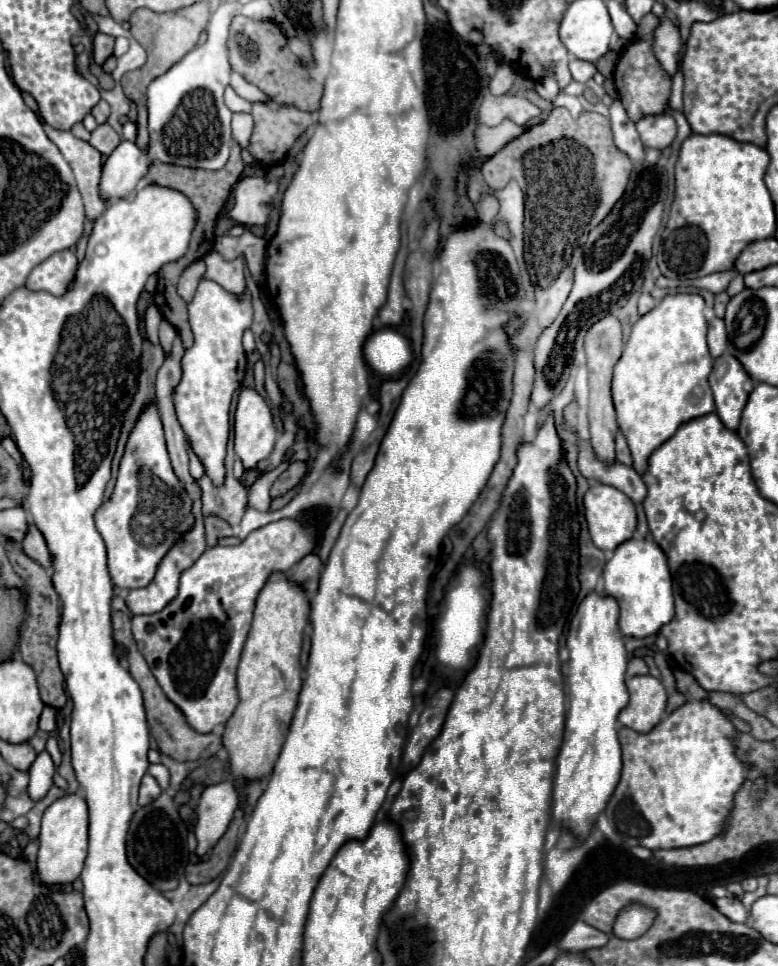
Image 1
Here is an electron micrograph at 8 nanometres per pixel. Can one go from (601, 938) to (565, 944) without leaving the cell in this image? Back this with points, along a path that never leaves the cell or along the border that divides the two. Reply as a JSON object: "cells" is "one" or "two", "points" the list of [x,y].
{"cells":"one","points":[[583,942]]}

